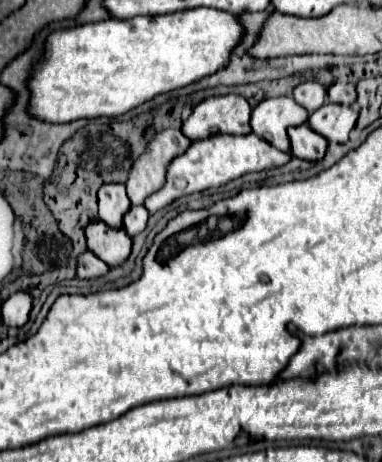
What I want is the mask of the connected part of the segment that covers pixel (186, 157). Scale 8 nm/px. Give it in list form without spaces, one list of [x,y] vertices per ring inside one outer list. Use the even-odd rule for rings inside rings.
[[[219,134],[219,136],[209,136],[207,140],[195,140],[191,142],[191,148],[183,152],[183,156],[179,156],[177,160],[171,160],[171,166],[167,166],[167,180],[163,184],[163,190],[153,192],[143,206],[149,210],[149,214],[153,214],[161,210],[163,206],[171,204],[175,198],[187,196],[191,192],[201,192],[207,188],[219,188],[249,172],[283,166],[285,162],[289,162],[289,158],[291,158],[289,154],[279,152],[277,148],[273,148],[271,144],[267,144],[255,134],[247,134],[247,136]]]

